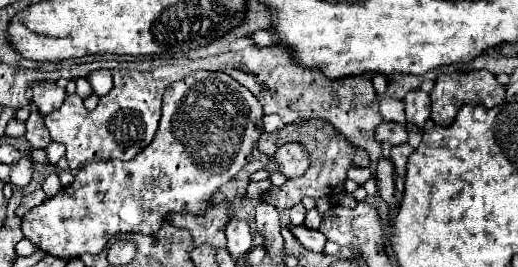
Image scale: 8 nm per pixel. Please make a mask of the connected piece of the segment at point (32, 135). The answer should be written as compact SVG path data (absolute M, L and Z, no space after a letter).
M31 111L31 115L29 115L25 127L27 127L25 139L27 139L33 147L37 147L37 149L47 149L49 143L53 141L51 135L49 135L49 131L47 131L47 127L45 127L45 123L43 123L43 115L41 115L39 111Z

